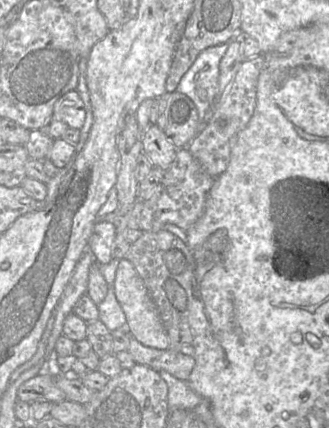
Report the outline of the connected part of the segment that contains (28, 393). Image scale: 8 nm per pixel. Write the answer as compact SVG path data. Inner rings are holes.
M40 373L21 384L17 391L17 400L28 403L34 401L57 403L66 400L66 396L56 385L53 375Z

